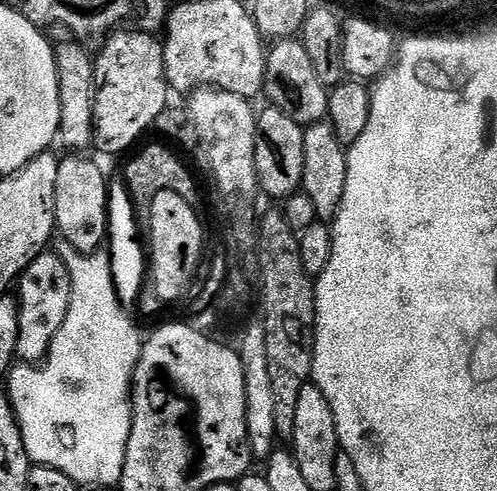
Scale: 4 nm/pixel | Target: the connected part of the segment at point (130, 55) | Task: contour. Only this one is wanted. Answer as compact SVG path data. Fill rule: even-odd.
M117 28L106 37L99 53L101 55L95 58L97 91L93 121L96 149L101 149L105 154L132 151L138 145L137 137L154 129L156 117L171 102L162 39L136 28Z

